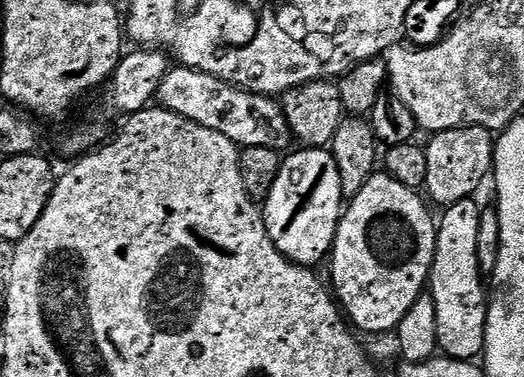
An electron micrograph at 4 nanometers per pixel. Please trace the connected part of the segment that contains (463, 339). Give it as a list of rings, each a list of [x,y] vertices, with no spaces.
[[[466,199],[458,201],[457,204],[451,204],[443,209],[444,217],[439,217],[438,220],[438,231],[436,233],[436,257],[432,263],[432,275],[430,277],[430,295],[432,301],[436,304],[436,309],[438,310],[438,336],[440,338],[439,351],[447,357],[452,357],[456,360],[466,360],[475,361],[477,357],[481,355],[484,351],[484,336],[490,330],[490,296],[486,291],[484,293],[484,281],[485,277],[482,275],[480,269],[480,260],[478,252],[478,238],[479,238],[479,222],[480,214],[482,211],[481,205],[475,204],[475,199]]]

